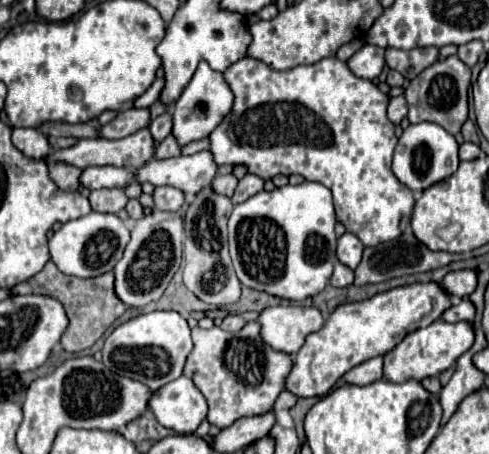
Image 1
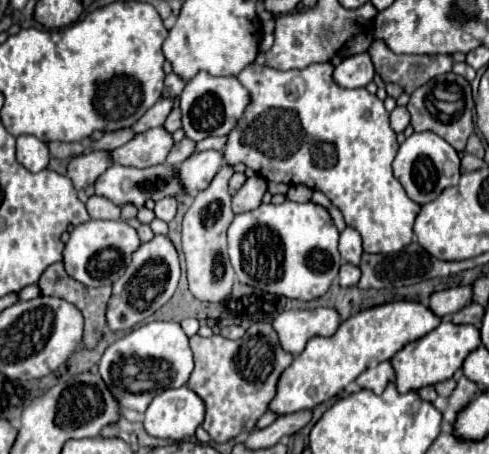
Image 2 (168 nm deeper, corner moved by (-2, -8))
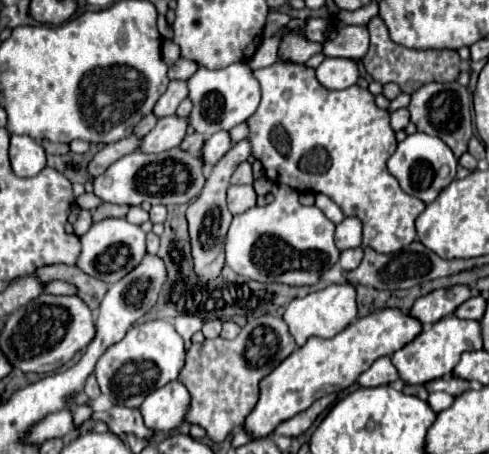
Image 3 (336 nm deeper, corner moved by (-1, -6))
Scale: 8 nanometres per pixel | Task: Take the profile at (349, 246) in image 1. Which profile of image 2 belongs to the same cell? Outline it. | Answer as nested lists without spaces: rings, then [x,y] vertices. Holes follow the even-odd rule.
[[[345,228],[339,236],[339,252],[341,252],[341,258],[349,264],[359,264],[361,260],[361,254],[363,254],[363,248],[361,248],[361,234],[355,230],[355,228]]]

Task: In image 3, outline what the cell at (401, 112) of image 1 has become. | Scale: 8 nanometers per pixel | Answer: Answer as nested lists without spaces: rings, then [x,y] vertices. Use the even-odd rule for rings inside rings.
[[[400,108],[400,110],[392,112],[392,114],[390,114],[390,122],[392,122],[392,128],[394,128],[396,132],[398,132],[398,130],[404,130],[406,124],[410,122],[408,110],[406,110],[406,108]]]

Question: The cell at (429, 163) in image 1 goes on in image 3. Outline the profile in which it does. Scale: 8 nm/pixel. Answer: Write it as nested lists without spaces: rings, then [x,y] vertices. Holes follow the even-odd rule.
[[[416,132],[398,144],[396,152],[388,160],[388,170],[400,182],[400,188],[406,194],[430,204],[456,178],[456,164],[458,160],[454,158],[452,150],[438,136]]]

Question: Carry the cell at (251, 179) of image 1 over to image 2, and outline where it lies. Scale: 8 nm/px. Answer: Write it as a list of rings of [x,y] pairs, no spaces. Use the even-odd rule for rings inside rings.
[[[261,176],[247,178],[247,182],[233,196],[233,212],[243,214],[249,210],[255,210],[261,204],[261,198],[265,192],[267,192],[265,178],[261,178]]]

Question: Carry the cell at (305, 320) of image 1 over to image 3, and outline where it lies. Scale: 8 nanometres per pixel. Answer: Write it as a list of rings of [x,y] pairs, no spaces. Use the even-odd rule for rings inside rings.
[[[352,284],[328,286],[326,290],[312,292],[306,298],[296,298],[284,312],[284,322],[288,324],[290,334],[298,346],[304,346],[310,336],[332,338],[340,330],[344,330],[354,318],[356,318],[356,290]]]

